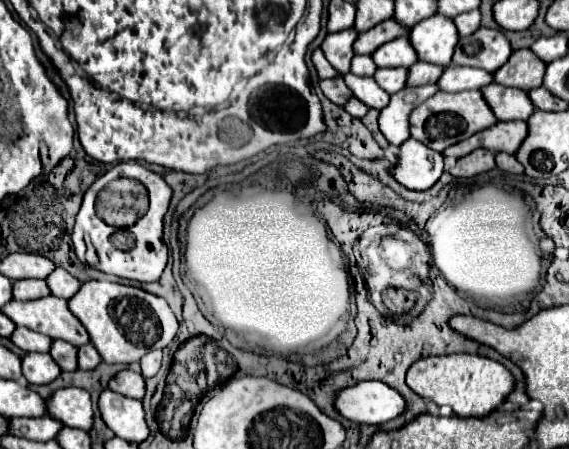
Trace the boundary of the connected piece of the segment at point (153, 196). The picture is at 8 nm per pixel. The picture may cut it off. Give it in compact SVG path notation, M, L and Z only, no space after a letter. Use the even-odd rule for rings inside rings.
M135 161L115 165L111 171L101 175L87 189L87 193L83 197L83 205L81 205L79 213L77 213L75 229L73 229L73 235L71 235L77 257L83 261L83 257L85 257L85 235L89 235L89 239L95 245L97 255L99 255L99 267L97 267L99 271L111 273L111 275L117 275L117 277L123 277L123 279L133 279L133 281L157 281L161 277L161 273L163 273L163 269L167 265L167 257L169 257L169 249L167 249L167 245L163 241L163 217L165 217L165 213L169 209L171 197L173 197L173 189L169 187L169 183L161 175L149 171L145 165L135 163ZM117 177L129 177L129 179L141 181L149 189L149 199L151 199L151 205L149 205L149 211L145 213L145 217L141 217L137 221L137 225L127 227L127 229L117 229L117 227L111 227L111 225L103 223L97 217L97 211L95 211L97 191L101 191L109 181L113 181Z

